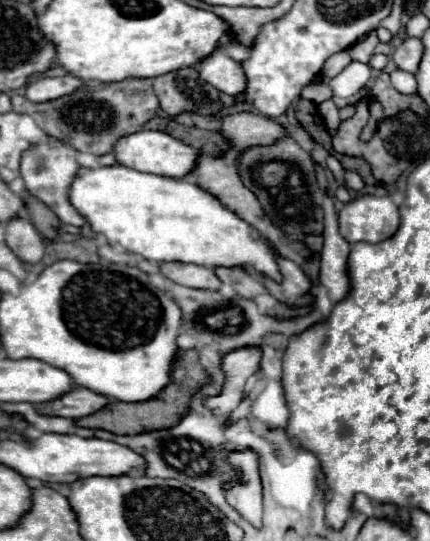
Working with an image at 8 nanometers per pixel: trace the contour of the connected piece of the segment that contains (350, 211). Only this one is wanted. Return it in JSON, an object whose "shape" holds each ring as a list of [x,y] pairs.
{"shape":[[[359,196],[339,212],[341,236],[351,244],[383,242],[399,230],[399,222],[399,208],[389,196]]]}

